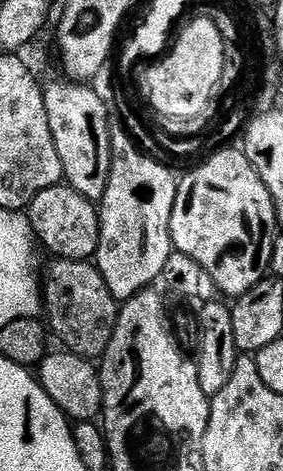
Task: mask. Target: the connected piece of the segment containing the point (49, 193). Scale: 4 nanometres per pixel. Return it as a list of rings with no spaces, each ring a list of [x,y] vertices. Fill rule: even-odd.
[[[66,183],[45,188],[30,204],[28,216],[37,240],[54,253],[54,257],[68,261],[91,260],[99,243],[99,210],[97,206]]]

